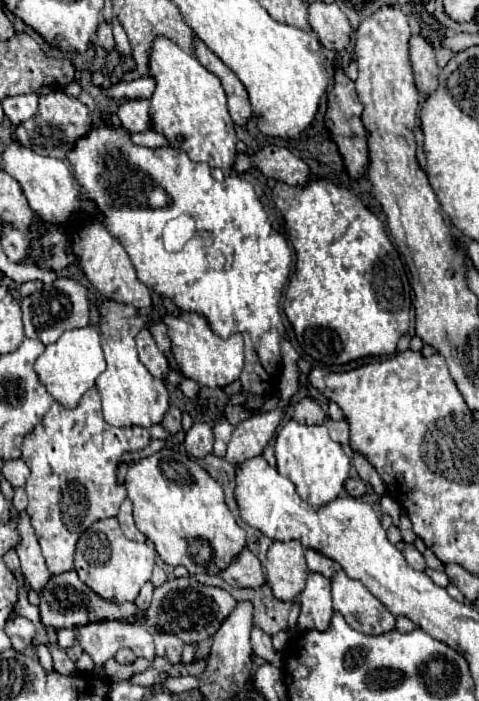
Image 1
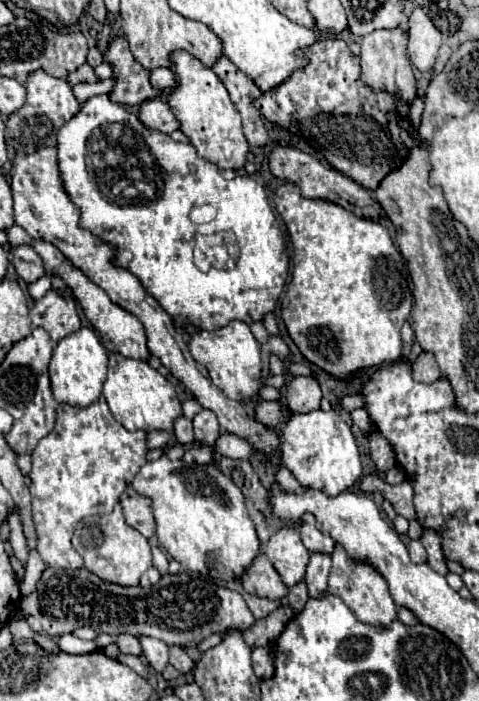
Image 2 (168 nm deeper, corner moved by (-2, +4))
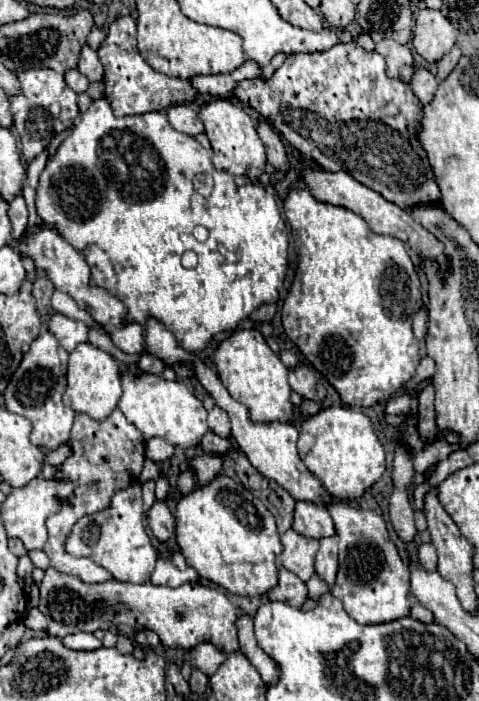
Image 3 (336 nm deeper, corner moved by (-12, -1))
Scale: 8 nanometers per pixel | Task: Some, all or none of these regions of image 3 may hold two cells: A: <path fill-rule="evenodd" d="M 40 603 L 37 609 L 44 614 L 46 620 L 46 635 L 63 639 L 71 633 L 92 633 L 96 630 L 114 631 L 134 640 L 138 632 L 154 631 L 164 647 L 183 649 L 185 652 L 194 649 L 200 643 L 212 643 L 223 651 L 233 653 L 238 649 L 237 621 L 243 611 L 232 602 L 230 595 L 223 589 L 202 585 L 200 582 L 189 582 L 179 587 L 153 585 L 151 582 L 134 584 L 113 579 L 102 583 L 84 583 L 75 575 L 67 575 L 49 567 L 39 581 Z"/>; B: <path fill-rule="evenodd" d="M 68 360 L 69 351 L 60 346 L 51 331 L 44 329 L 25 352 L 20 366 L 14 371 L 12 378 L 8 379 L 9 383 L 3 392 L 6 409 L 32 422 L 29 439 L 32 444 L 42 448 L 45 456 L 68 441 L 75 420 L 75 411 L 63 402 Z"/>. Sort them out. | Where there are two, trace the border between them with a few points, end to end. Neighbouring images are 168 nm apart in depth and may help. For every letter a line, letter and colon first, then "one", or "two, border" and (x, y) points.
A: one
B: one

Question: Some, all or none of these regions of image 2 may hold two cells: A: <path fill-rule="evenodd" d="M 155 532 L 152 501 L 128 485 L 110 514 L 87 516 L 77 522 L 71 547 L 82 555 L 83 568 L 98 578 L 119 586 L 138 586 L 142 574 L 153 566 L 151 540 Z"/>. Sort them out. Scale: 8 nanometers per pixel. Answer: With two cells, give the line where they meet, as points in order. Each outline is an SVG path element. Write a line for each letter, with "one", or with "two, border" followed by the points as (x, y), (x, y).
A: two, border (119, 502), (126, 521), (150, 540)

